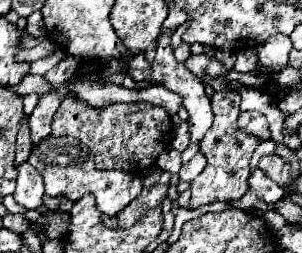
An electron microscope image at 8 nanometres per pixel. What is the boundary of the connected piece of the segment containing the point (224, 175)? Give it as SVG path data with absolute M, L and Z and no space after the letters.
M222 89L212 95L214 123L200 141L200 151L206 157L204 171L190 183L190 209L198 209L216 201L236 201L248 193L250 157L260 145L260 139L242 133L236 127L236 117L240 113L240 95L232 89Z

